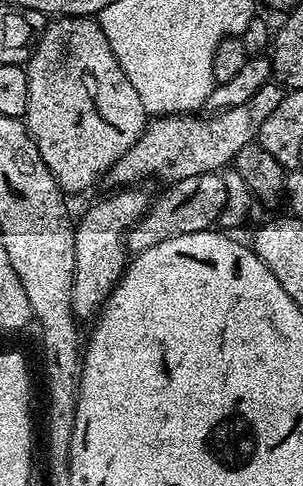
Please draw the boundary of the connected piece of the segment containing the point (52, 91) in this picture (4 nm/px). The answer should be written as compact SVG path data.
M56 17L49 20L44 26L44 32L36 38L36 50L32 52L32 57L27 61L26 68L30 83L30 103L26 107L26 115L23 120L26 122L28 133L32 136L39 154L42 155L43 162L46 163L46 167L49 168L63 192L68 195L80 193L83 189L90 188L103 173L105 176L111 170L113 163L122 159L122 155L126 155L126 151L130 151L133 143L140 138L146 124L142 99L138 99L138 91L134 91L130 79L126 79L126 71L122 71L122 67L118 67L118 59L114 59L114 51L110 51L110 43L106 43L106 35L102 35L99 20L90 17Z

